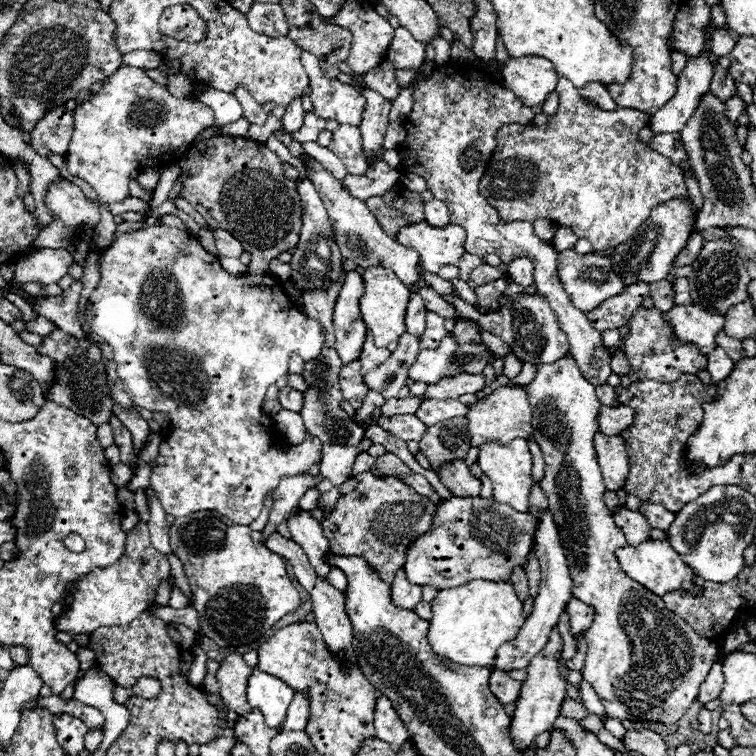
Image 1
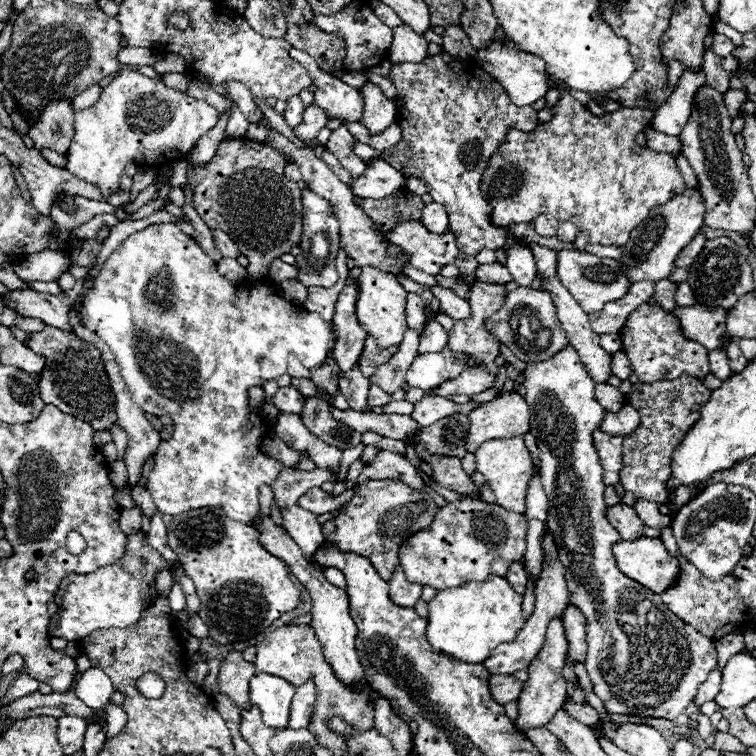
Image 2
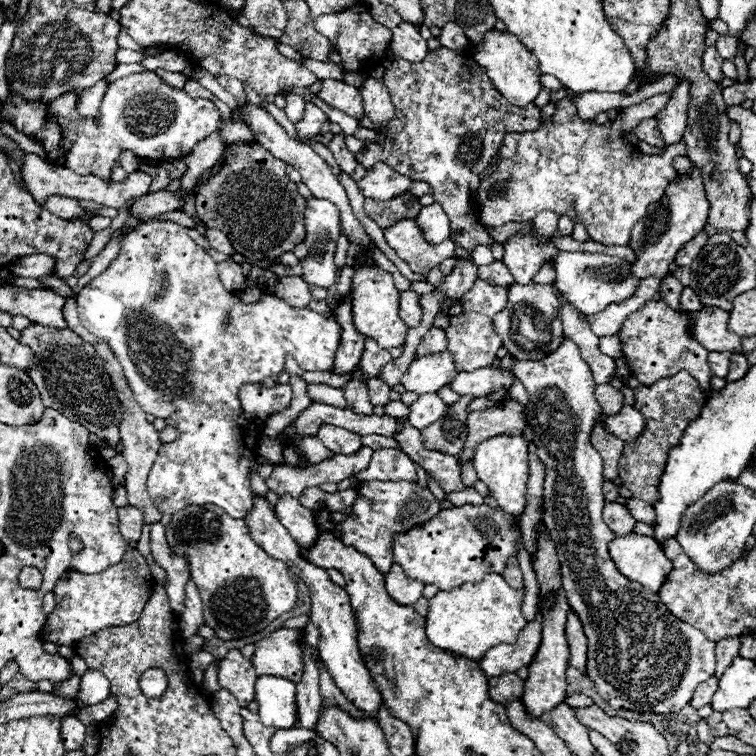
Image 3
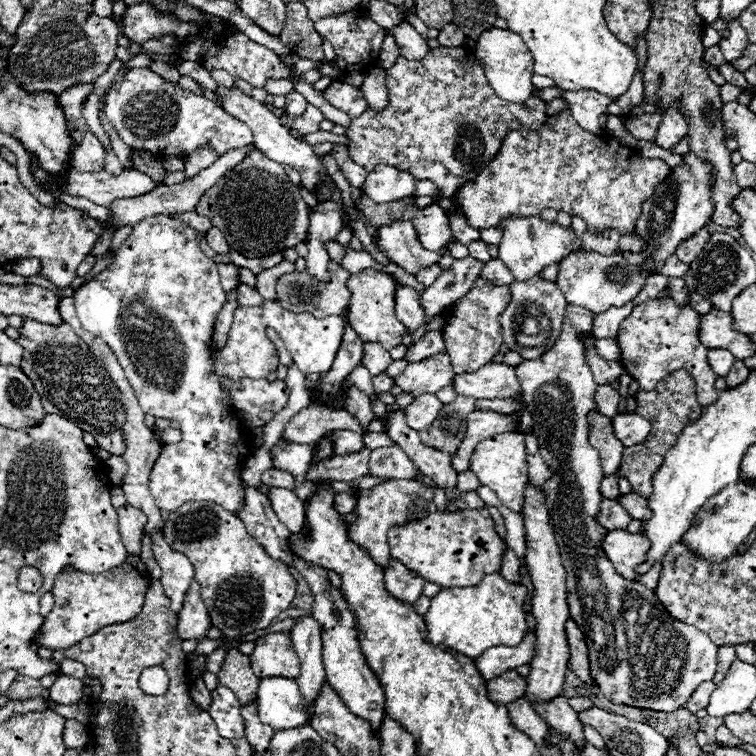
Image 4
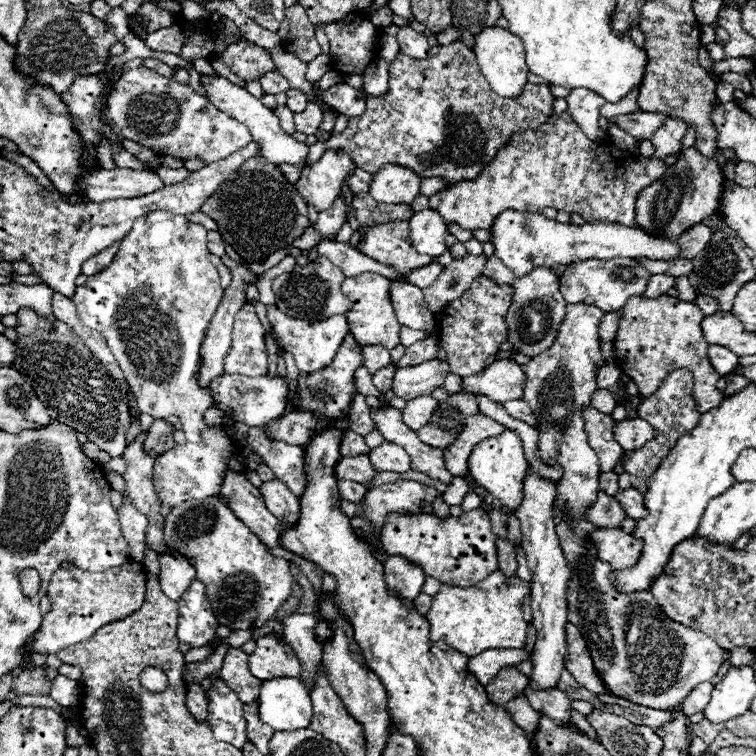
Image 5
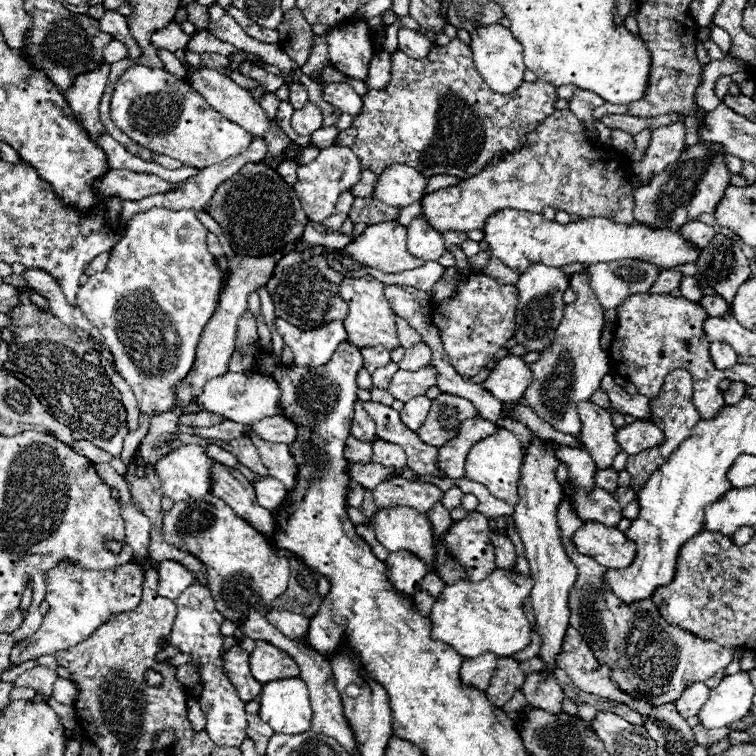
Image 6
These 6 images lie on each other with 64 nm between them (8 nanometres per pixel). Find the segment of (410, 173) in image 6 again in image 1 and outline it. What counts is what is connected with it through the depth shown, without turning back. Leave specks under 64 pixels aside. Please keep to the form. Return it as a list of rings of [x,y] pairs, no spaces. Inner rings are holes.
[[[378,162],[368,168],[364,176],[354,176],[346,174],[342,180],[342,186],[358,200],[368,200],[372,196],[382,196],[388,192],[396,182],[400,180],[400,172],[394,172],[388,168],[386,162]]]

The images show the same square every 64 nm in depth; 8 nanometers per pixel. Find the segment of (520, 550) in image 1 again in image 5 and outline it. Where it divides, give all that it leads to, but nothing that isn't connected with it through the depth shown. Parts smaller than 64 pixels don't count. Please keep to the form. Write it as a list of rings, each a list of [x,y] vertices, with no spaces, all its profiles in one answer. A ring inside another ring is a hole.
[[[482,508],[464,512],[458,518],[448,516],[446,520],[438,520],[434,514],[390,514],[382,528],[382,546],[386,548],[386,554],[404,556],[408,562],[420,566],[426,576],[448,586],[474,586],[498,570],[496,534],[492,534],[488,512]]]

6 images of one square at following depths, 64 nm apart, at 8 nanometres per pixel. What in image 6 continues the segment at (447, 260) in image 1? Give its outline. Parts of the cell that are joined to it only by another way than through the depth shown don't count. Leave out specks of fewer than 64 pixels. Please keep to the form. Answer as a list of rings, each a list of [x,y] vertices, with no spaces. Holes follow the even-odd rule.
[[[382,222],[368,226],[352,244],[344,248],[356,262],[378,268],[386,274],[396,274],[404,270],[414,270],[424,264],[424,260],[414,258],[406,248],[408,228],[398,222]]]

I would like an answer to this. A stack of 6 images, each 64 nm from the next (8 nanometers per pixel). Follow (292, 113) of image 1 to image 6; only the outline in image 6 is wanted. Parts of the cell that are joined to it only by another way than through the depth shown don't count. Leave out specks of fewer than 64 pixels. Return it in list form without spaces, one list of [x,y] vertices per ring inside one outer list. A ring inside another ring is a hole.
[[[290,84],[290,98],[288,102],[292,104],[294,110],[300,110],[304,108],[304,104],[308,102],[308,94],[306,94],[306,88],[302,84]]]

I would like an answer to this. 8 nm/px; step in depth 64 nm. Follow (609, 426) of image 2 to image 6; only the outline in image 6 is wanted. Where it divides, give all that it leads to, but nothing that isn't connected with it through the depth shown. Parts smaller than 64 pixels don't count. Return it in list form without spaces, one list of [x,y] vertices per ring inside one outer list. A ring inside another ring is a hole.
[[[636,420],[616,430],[616,442],[626,454],[638,454],[646,448],[658,446],[662,440],[662,430],[646,420]]]

